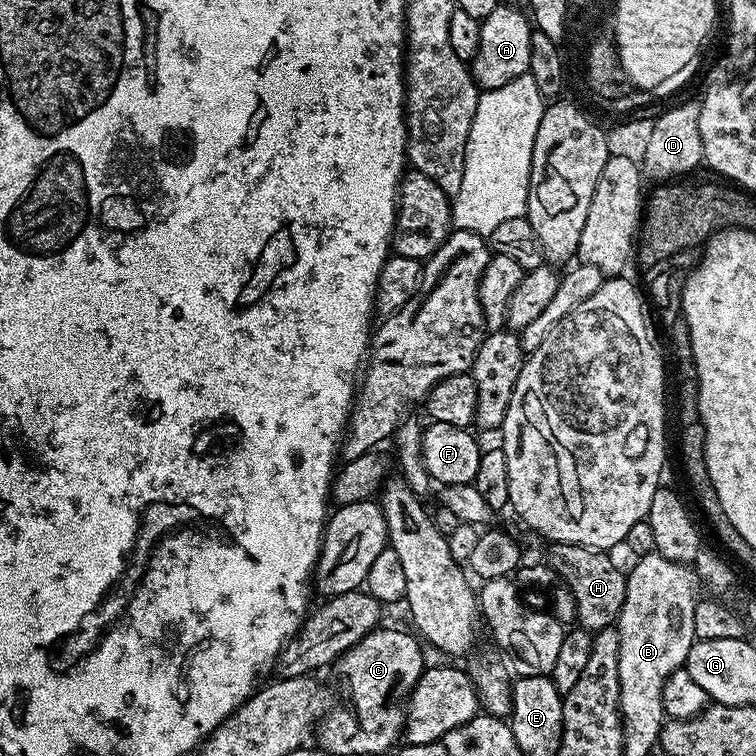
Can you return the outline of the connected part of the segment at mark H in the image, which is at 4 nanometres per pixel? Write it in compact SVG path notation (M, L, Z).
M577 544L551 545L552 553L546 557L547 563L556 571L557 577L564 581L565 586L574 594L576 603L576 619L581 629L593 634L603 628L611 628L616 623L622 610L622 602L626 598L626 576L611 560L604 550L583 548Z

